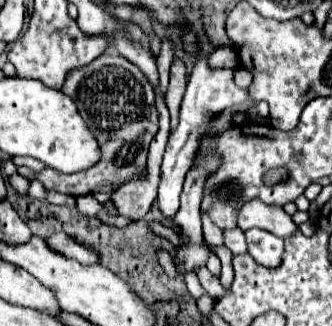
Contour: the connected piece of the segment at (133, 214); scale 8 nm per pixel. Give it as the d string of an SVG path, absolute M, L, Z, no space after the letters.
M157 91L157 109L159 109L159 131L157 131L157 135L149 147L147 175L133 181L133 183L121 185L111 195L111 201L117 209L117 213L129 217L133 223L141 221L147 215L147 211L151 209L151 203L157 197L161 159L163 159L165 145L169 139L169 111L167 111L165 99L163 99L163 95L159 95L159 91Z

